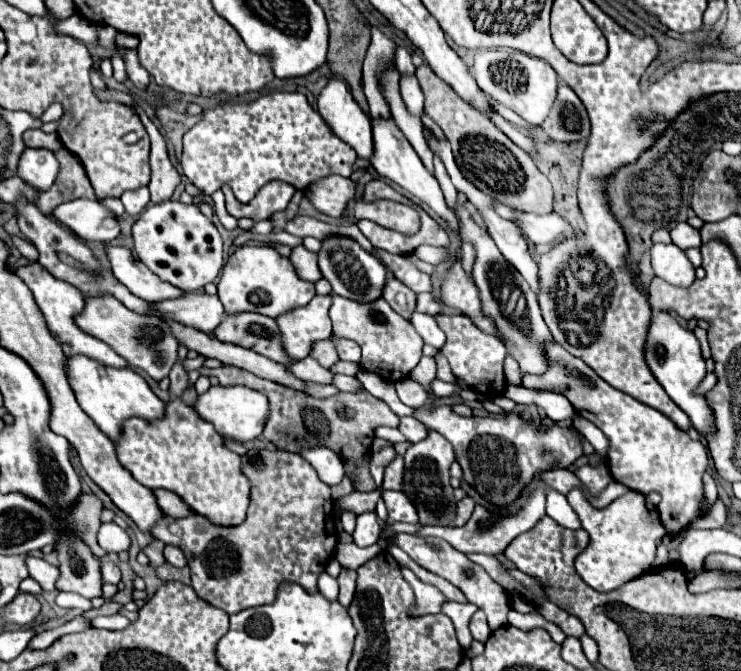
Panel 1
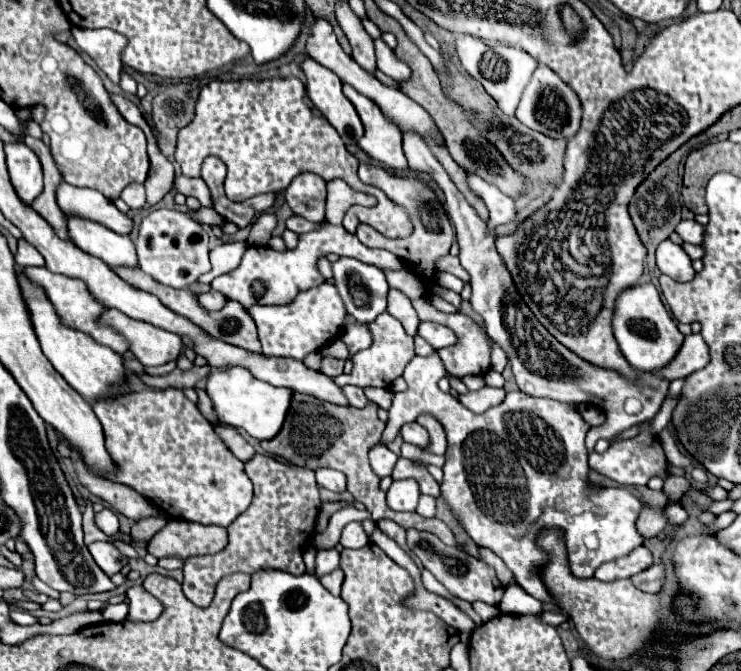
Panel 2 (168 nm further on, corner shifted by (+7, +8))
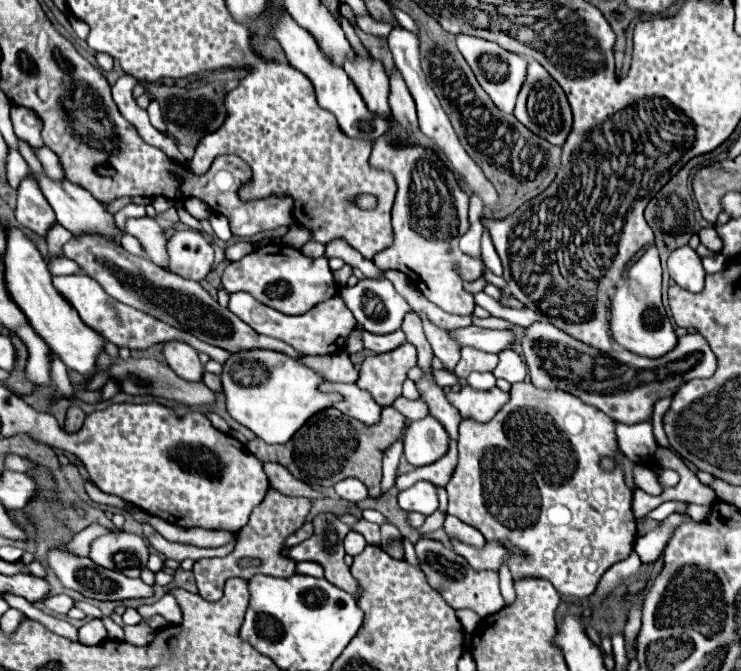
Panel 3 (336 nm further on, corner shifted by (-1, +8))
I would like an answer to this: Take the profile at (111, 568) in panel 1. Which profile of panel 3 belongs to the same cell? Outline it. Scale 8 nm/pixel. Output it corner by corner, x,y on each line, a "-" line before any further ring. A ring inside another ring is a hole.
113,532
107,536
99,536
91,544
89,556
95,564
101,564
103,568
121,572
129,578
139,578
141,570
147,566
149,548
141,536

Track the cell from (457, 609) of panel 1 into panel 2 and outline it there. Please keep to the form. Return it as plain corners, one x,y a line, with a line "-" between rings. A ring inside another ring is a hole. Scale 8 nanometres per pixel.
481,601
472,603
472,606
483,622
487,622
491,618
500,614
498,606
488,605

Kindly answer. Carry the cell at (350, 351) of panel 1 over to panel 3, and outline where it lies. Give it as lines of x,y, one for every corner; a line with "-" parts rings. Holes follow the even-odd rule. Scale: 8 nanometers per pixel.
363,330
361,340
367,350
379,354
379,352
389,352
389,350
397,348
397,344
401,344
401,340
405,340
405,334
401,330
391,332
391,334
373,334
373,332

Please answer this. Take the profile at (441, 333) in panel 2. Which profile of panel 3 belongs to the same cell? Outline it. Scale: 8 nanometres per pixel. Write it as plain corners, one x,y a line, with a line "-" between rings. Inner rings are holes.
465,326
457,330
449,330
449,336
459,344
459,346
471,346
477,350
485,352
501,352
505,348
511,348
515,336
509,330
485,330
479,326

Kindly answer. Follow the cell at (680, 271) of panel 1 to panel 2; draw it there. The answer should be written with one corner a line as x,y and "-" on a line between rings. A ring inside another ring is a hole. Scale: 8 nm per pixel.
665,240
657,248
657,268
671,276
675,282
689,282
695,276
695,270
691,266
691,258
685,254
685,250
671,242

